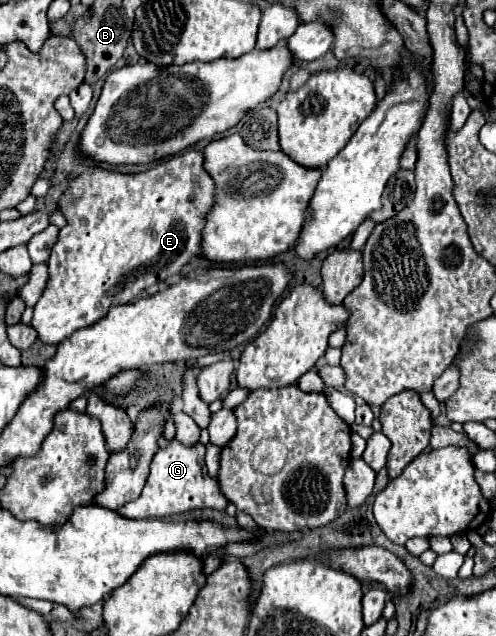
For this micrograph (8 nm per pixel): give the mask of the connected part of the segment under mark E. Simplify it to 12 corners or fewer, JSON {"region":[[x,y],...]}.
{"region":[[200,150],[88,166],[32,326],[60,344],[202,250]]}

